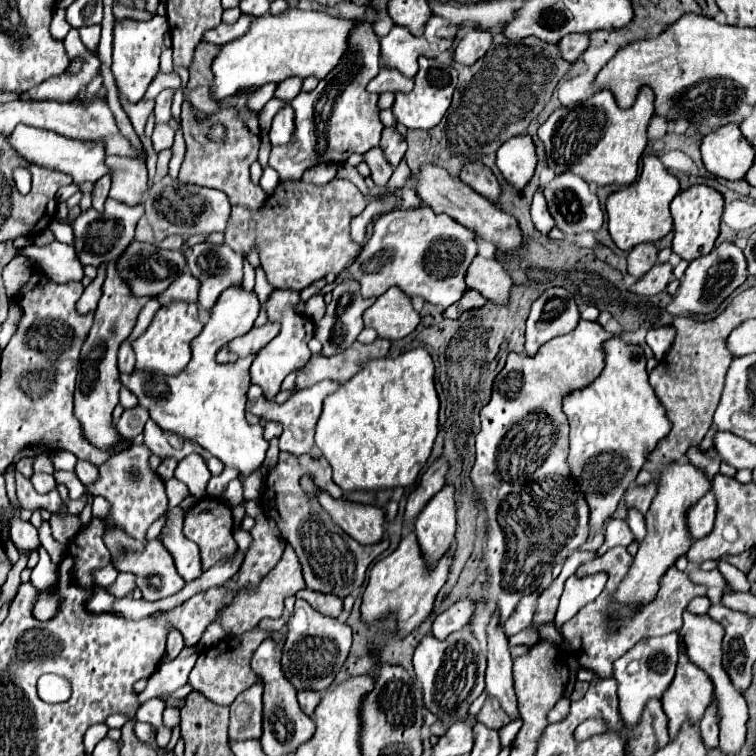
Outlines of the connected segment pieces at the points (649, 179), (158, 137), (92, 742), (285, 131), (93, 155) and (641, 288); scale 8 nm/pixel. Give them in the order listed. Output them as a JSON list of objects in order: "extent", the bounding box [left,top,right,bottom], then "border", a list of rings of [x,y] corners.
[{"extent":[606,155,680,251],"border":[[[646,155],[642,159],[642,175],[628,187],[614,191],[606,201],[606,213],[608,213],[608,231],[614,239],[614,243],[630,251],[638,243],[658,241],[672,229],[672,215],[670,215],[670,201],[680,191],[678,179],[666,171],[662,161],[656,155]]]},{"extent":[152,123,174,153],"border":[[[158,123],[154,127],[154,133],[152,133],[152,145],[154,145],[154,151],[160,153],[164,149],[170,149],[174,143],[174,131],[168,123]]]},{"extent":[84,723,108,753],"border":[[[96,723],[96,725],[92,725],[92,727],[86,731],[86,735],[84,735],[86,753],[92,753],[94,747],[96,747],[96,743],[98,743],[100,739],[104,739],[106,733],[108,733],[108,725],[106,725],[106,723]]]},{"extent":[268,105,294,145],"border":[[[290,105],[278,111],[268,135],[272,145],[288,145],[290,141],[294,141],[294,109]]]},{"extent":[8,123,108,183],"border":[[[20,123],[12,135],[8,137],[12,149],[22,155],[28,163],[36,163],[36,165],[42,165],[42,167],[50,167],[50,169],[56,169],[56,171],[62,171],[62,173],[68,173],[74,183],[84,183],[84,181],[98,181],[102,175],[108,173],[108,167],[104,163],[104,147],[102,143],[90,143],[90,141],[76,141],[76,139],[68,139],[68,137],[62,137],[54,131],[48,131],[48,129],[38,129],[38,127],[30,127],[30,125],[24,125]]]},{"extent":[630,263,672,295],"border":[[[656,263],[630,291],[640,295],[656,295],[666,289],[672,279],[672,265],[670,263]]]}]

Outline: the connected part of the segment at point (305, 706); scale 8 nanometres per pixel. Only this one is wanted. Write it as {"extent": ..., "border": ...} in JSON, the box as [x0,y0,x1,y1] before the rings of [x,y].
{"extent":[298,691,320,715],"border":[[[302,691],[302,693],[298,693],[298,703],[306,715],[312,715],[316,705],[320,703],[320,693],[318,691]]]}

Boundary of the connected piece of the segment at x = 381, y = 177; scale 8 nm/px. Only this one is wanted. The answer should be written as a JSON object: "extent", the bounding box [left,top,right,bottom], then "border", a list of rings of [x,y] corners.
{"extent":[364,147,394,187],"border":[[[374,147],[374,149],[370,149],[370,153],[364,153],[364,161],[366,161],[366,165],[372,171],[372,181],[378,187],[384,187],[388,183],[388,179],[390,179],[390,175],[392,175],[394,169],[386,161],[382,149],[380,147]]]}

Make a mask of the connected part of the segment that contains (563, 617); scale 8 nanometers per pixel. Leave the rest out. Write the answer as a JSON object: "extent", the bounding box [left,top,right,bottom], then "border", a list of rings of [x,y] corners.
{"extent":[556,573,608,629],"border":[[[576,573],[570,575],[566,579],[566,585],[564,585],[564,593],[560,597],[560,605],[558,605],[558,611],[556,611],[556,629],[572,619],[578,609],[596,599],[600,595],[600,591],[604,589],[608,576],[606,573],[594,573],[594,575],[584,575],[584,577],[578,577]]]}

